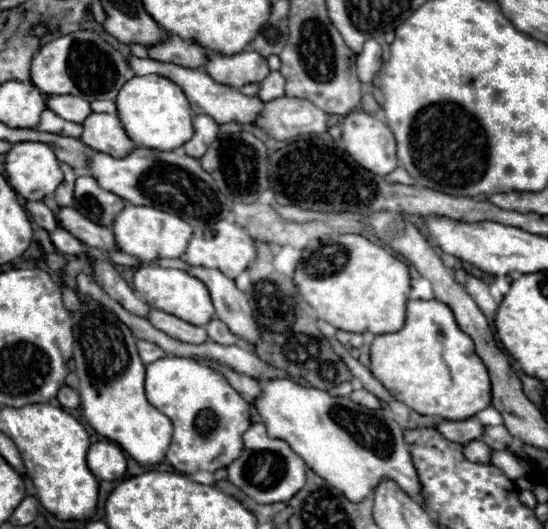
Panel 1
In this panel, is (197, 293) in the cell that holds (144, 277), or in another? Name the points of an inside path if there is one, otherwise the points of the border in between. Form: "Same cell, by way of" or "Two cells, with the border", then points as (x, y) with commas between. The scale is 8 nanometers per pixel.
Same cell, by way of (145, 271), (178, 287)

